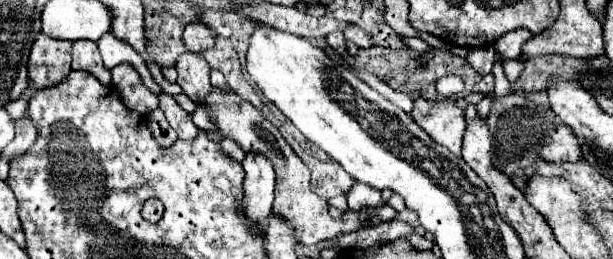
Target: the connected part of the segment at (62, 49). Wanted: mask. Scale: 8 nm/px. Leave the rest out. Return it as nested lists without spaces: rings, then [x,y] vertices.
[[[38,33],[28,61],[28,77],[38,89],[58,85],[70,73],[72,43],[64,39],[50,39]]]

